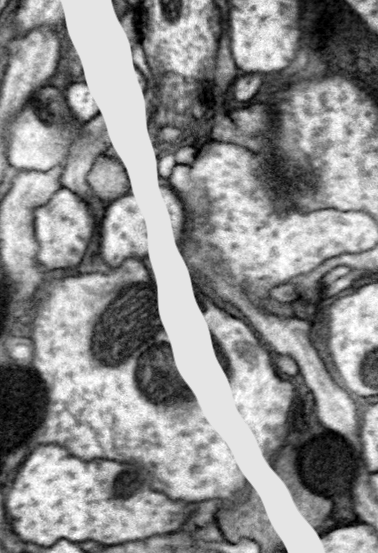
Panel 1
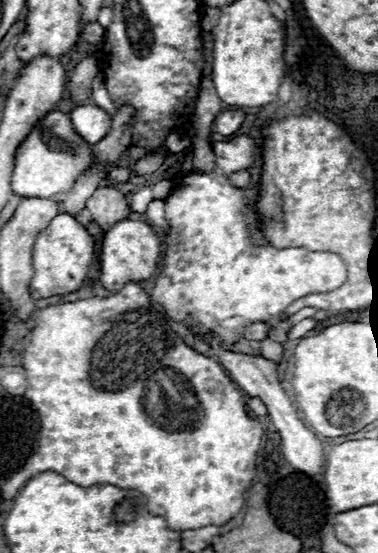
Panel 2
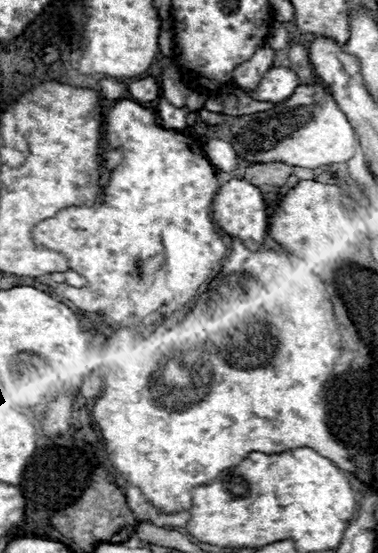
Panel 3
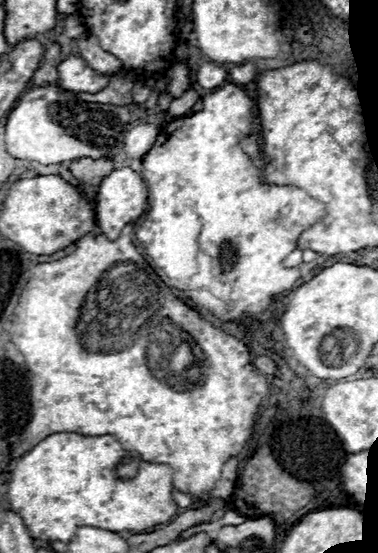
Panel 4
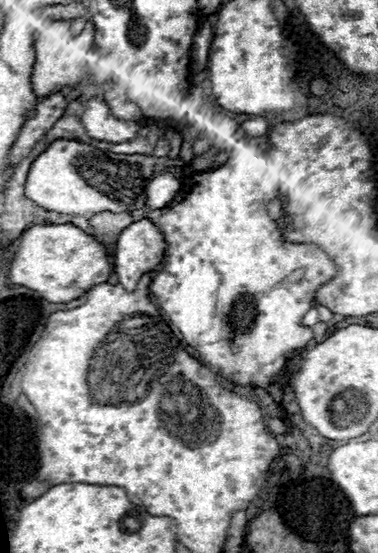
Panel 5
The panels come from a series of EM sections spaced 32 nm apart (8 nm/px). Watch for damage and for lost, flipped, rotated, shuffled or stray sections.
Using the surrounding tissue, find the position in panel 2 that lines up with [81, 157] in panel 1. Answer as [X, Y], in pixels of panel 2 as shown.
[84, 182]

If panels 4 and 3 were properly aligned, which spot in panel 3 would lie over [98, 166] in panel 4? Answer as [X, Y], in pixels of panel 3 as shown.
[261, 175]

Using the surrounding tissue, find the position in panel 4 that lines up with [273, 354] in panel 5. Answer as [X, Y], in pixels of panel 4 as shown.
[259, 296]

